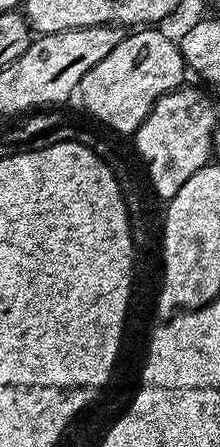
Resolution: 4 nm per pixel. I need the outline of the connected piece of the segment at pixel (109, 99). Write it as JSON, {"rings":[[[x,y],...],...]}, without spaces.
{"rings":[[[137,29],[122,37],[119,45],[115,45],[115,49],[111,49],[111,53],[107,53],[107,57],[103,57],[103,61],[96,63],[81,79],[79,99],[81,95],[82,105],[103,126],[110,127],[121,135],[133,137],[136,136],[139,125],[143,125],[143,121],[148,117],[155,101],[159,101],[159,97],[163,97],[167,92],[177,90],[186,82],[185,73],[187,74],[187,66],[178,44],[173,39],[171,41],[167,36],[160,35],[157,29]]]}

